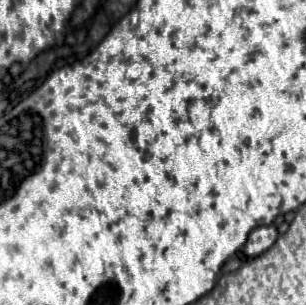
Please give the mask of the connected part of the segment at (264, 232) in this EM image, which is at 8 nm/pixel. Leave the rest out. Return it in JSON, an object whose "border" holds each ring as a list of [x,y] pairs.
{"border":[[[265,225],[265,227],[257,227],[249,233],[245,245],[243,245],[243,255],[245,257],[257,257],[259,253],[267,251],[275,239],[277,239],[277,229],[273,225]]]}

